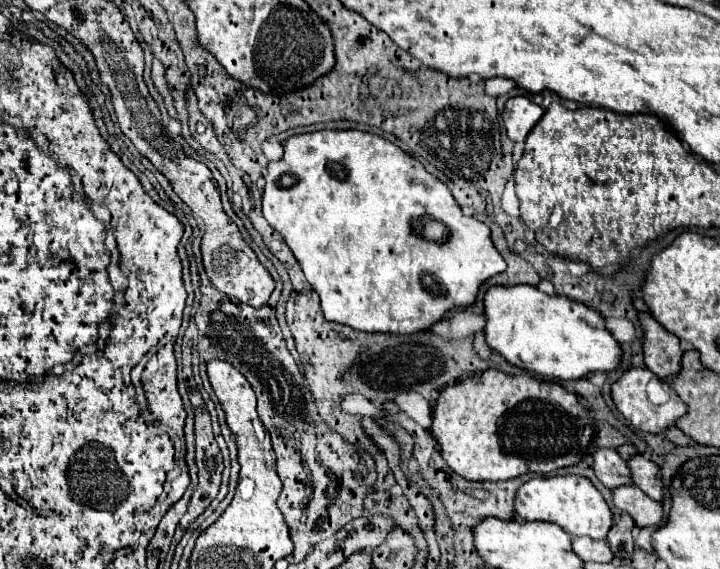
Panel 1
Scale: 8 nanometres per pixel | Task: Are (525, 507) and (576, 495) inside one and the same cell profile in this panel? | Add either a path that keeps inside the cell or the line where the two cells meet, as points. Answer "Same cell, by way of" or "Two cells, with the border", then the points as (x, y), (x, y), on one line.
Same cell, by way of (572, 492)

